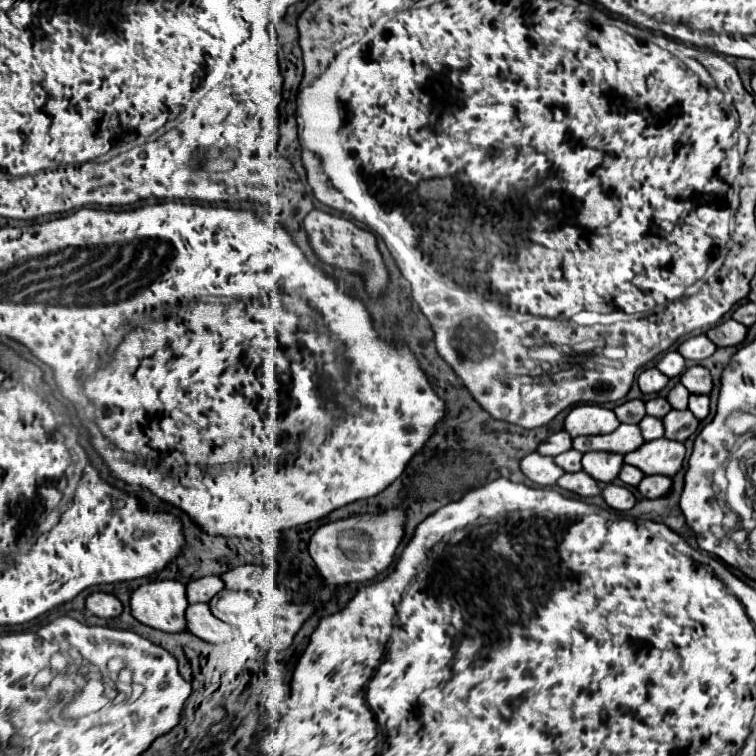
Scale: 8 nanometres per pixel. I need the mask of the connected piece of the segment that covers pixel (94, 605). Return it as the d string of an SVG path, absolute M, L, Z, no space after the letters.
M94 592L86 598L86 610L90 610L94 616L100 618L116 618L122 612L122 604L114 594Z

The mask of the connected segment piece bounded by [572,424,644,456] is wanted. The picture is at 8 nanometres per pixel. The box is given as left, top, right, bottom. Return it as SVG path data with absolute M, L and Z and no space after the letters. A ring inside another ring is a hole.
M620 424L616 428L616 432L612 434L604 434L604 436L588 436L588 438L574 438L572 440L572 448L586 454L592 450L600 450L600 448L610 448L610 450L602 450L602 452L612 452L612 454L628 454L636 448L640 448L640 444L644 444L644 438L640 436L640 428L634 424Z

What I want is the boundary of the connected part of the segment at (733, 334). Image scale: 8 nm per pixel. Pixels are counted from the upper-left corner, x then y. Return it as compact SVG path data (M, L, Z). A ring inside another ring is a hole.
M728 318L720 324L716 324L714 328L710 328L706 332L706 336L720 348L720 346L736 346L746 338L746 326Z

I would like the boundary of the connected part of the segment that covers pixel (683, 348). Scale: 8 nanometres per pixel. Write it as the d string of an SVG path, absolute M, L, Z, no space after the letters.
M694 336L694 338L688 338L686 342L680 344L678 352L686 358L686 360L694 360L694 362L700 362L708 356L712 356L716 350L716 346L706 338L706 336Z

